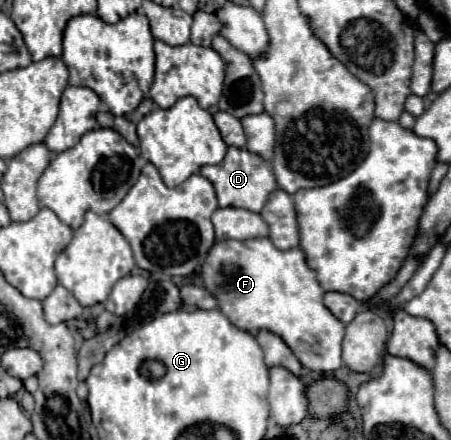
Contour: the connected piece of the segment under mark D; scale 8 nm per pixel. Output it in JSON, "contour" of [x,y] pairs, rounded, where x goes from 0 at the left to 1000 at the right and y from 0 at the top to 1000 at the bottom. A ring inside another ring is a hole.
{"contour":[[[506,334],[506,348],[492,370],[457,375],[443,384],[443,393],[475,420],[488,470],[545,470],[550,480],[576,480],[599,439],[616,425],[599,366],[581,361],[572,348],[532,334]]]}

